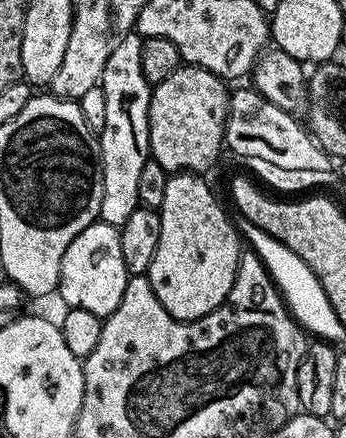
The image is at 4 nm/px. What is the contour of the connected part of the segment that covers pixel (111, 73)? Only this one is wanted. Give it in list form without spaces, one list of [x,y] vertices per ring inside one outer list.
[[[123,34],[118,37],[111,45],[111,53],[105,62],[105,70],[103,71],[103,79],[101,86],[105,90],[105,126],[102,132],[98,133],[99,141],[99,160],[103,164],[103,193],[101,194],[101,210],[99,211],[99,220],[104,224],[111,224],[114,228],[122,228],[125,222],[129,222],[129,214],[133,214],[133,210],[141,207],[137,198],[137,189],[141,178],[141,169],[145,167],[145,162],[151,155],[151,147],[149,146],[149,106],[151,105],[151,89],[153,87],[145,78],[145,74],[141,70],[141,50],[143,49],[144,37],[138,34]]]

